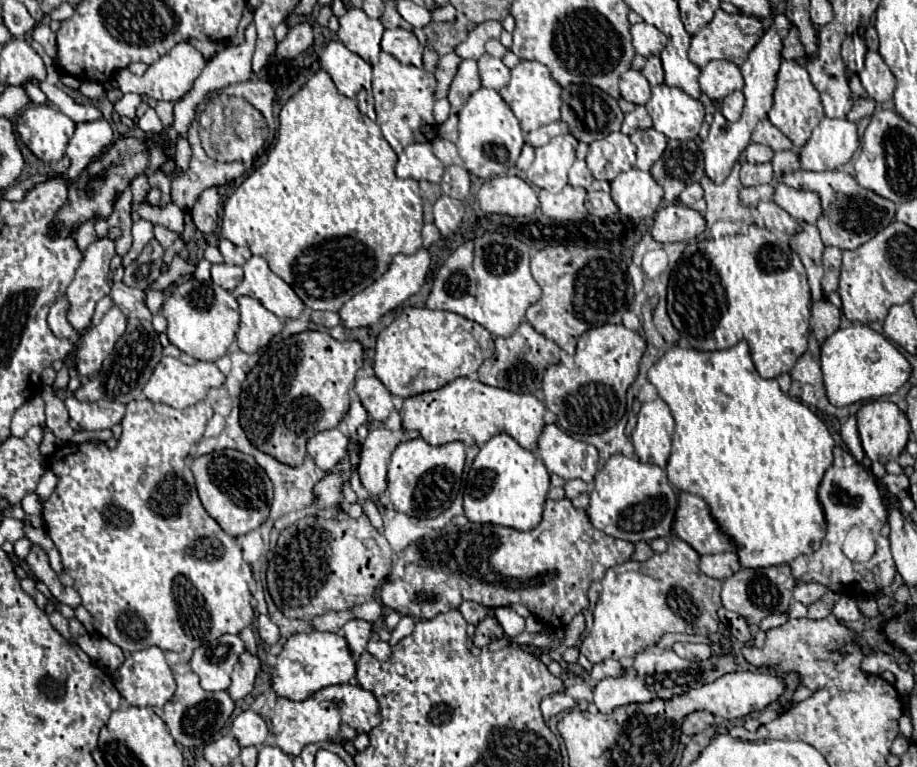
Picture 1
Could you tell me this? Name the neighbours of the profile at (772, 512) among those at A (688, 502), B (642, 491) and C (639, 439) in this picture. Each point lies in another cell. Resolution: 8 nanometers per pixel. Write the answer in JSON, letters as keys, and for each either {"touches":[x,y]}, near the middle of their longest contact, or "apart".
{"A":{"touches":[711,516]},"B":{"touches":[670,482]},"C":{"touches":[673,430]}}

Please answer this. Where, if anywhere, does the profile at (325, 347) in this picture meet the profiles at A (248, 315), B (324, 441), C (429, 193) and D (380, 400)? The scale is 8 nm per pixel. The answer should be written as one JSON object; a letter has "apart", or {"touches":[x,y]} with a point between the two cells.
{"A":{"touches":[266,345]},"B":{"touches":[316,433]},"C":"apart","D":{"touches":[353,380]}}

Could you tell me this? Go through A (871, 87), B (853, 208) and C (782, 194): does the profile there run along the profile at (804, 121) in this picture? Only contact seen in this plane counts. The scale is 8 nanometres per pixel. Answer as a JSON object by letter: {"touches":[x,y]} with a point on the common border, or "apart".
{"A":"apart","B":"apart","C":"apart"}

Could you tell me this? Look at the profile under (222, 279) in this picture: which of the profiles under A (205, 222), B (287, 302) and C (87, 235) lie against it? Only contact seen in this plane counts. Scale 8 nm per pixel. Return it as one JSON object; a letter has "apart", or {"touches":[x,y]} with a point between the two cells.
{"A":"apart","B":{"touches":[242,278]},"C":"apart"}

